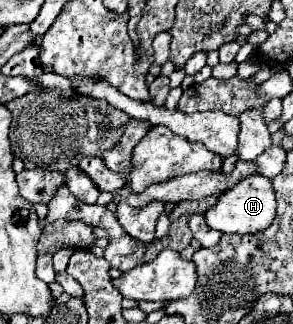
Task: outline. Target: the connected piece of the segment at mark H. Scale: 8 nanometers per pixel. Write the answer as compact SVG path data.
M252 174L242 178L236 186L226 190L216 206L212 206L204 218L206 224L218 232L234 232L234 234L258 234L270 226L276 214L276 200L274 200L274 188L272 182L260 174Z

